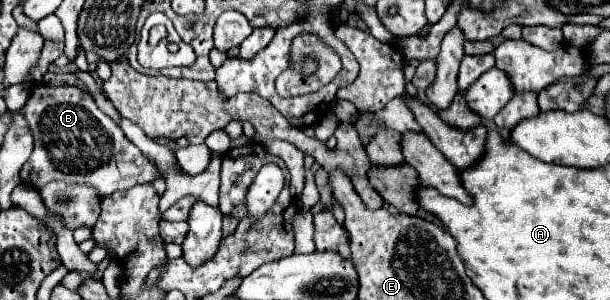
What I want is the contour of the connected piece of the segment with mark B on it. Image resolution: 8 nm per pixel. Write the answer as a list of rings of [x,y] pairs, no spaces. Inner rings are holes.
[[[34,86],[24,114],[34,134],[34,154],[20,170],[20,178],[28,186],[44,186],[50,180],[90,182],[98,188],[100,196],[106,196],[164,178],[156,164],[122,134],[118,124],[88,94],[74,86]]]

